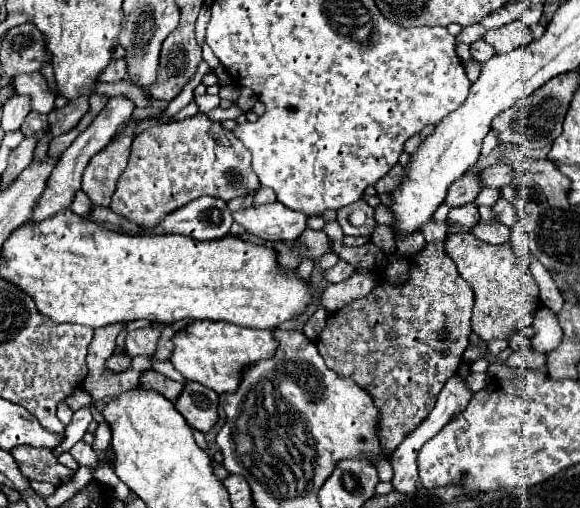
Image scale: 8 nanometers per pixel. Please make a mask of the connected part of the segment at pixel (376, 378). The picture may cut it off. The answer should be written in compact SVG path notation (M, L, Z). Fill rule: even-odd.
M438 242L426 244L426 248L410 260L410 278L406 284L390 286L388 282L380 282L370 296L350 302L328 318L322 334L316 340L316 346L330 370L334 370L338 376L354 380L372 396L380 412L378 438L384 454L392 454L394 448L420 426L420 422L434 408L442 386L456 374L472 332L472 304L474 294L470 286L458 276L456 264L444 250L444 242Z

